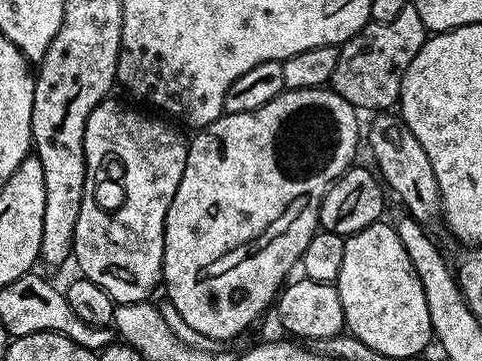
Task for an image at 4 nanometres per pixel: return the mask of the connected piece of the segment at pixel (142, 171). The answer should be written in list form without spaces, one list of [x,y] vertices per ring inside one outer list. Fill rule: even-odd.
[[[105,100],[101,104],[97,104],[97,108],[93,108],[93,112],[89,112],[89,120],[85,124],[85,192],[81,200],[81,212],[77,216],[77,228],[75,229],[75,240],[73,243],[73,262],[79,265],[78,273],[84,278],[93,280],[93,284],[97,284],[101,288],[105,288],[105,292],[109,292],[109,296],[116,304],[120,303],[137,303],[148,301],[152,297],[150,295],[158,287],[161,282],[163,272],[163,233],[165,232],[165,224],[167,223],[167,213],[169,212],[169,204],[173,204],[173,196],[177,196],[177,184],[181,184],[181,176],[185,172],[185,160],[187,159],[188,139],[182,138],[173,127],[170,121],[164,120],[162,117],[150,118],[147,114],[142,114],[139,110],[134,110],[131,106],[122,106],[119,102],[111,102]]]

